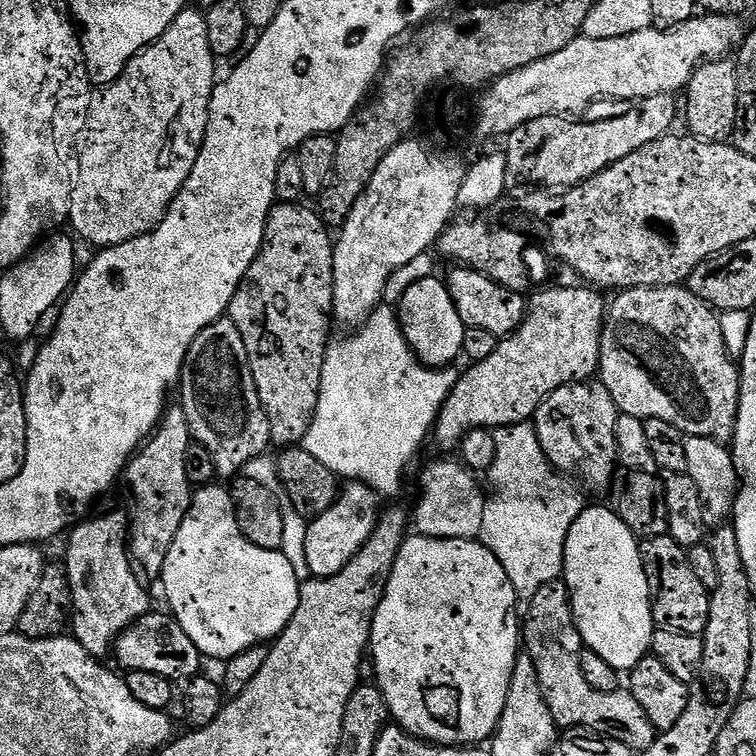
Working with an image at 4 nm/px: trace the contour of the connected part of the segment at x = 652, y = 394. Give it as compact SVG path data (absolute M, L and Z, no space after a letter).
M675 284L669 288L625 288L619 293L616 301L607 305L604 313L604 329L600 332L600 367L598 380L610 390L610 398L614 398L617 409L623 415L633 416L639 420L662 418L662 422L670 422L670 426L678 426L685 436L705 436L714 438L719 444L728 444L736 429L738 418L738 402L740 401L740 369L735 359L728 357L728 344L724 341L724 328L720 325L721 317L716 309L710 307L702 298L698 298L687 286Z

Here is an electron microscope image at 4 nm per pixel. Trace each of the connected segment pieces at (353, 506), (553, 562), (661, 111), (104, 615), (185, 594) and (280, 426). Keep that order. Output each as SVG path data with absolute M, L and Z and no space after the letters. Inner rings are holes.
M349 483L337 496L330 510L323 512L319 518L311 521L306 534L306 566L310 566L313 577L323 578L338 574L362 550L362 546L376 529L378 507L377 493L365 484Z
M531 423L498 428L495 429L494 435L497 454L494 455L492 467L486 472L486 477L492 483L492 492L490 488L490 495L484 502L479 539L491 550L494 558L502 562L502 570L506 570L506 578L510 578L517 597L527 602L534 598L534 594L538 594L542 586L561 579L566 538L570 534L570 526L574 526L574 522L584 511L586 501L583 500L585 497L581 489L567 475L557 472L552 467L538 442L536 429Z
M671 95L651 96L639 106L632 106L625 116L612 116L609 120L596 120L593 124L571 124L571 119L563 116L543 116L534 122L526 122L518 126L518 130L508 133L506 137L506 155L508 158L508 174L513 181L529 180L529 185L539 186L544 190L567 190L575 188L598 175L603 168L609 168L614 162L634 154L634 150L642 150L650 142L660 140L673 131L672 123L678 120L678 104Z
M120 512L94 516L81 519L67 533L68 553L62 563L68 570L72 591L71 635L91 656L104 658L113 651L117 638L150 611L150 604L130 555L129 517Z
M213 482L195 489L190 510L186 514L186 518L182 518L182 526L178 526L178 538L174 538L174 542L170 546L170 554L166 554L162 581L164 580L164 596L168 599L169 606L167 605L167 607L170 609L171 615L176 617L176 621L180 623L182 630L186 630L186 634L193 640L194 646L198 646L201 657L208 659L209 656L212 660L227 662L238 654L250 650L256 644L268 644L275 641L276 637L284 631L284 627L290 622L290 618L294 618L294 610L298 610L302 582L298 578L294 578L294 566L290 566L290 558L286 558L283 552L262 550L262 546L254 546L254 542L250 542L246 538L246 534L242 534L242 530L238 530L231 491L227 487L219 488L218 485L219 483Z
M300 202L277 203L272 207L258 258L254 258L227 311L234 326L238 326L238 334L242 334L254 386L268 415L272 444L276 446L299 445L310 430L310 422L318 406L324 355L328 353L334 329L334 240L331 235L328 237L329 229L320 219L319 211L302 205Z

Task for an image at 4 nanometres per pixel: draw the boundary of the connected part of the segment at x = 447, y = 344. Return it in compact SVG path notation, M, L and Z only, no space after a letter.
M433 274L414 282L398 303L400 329L412 352L427 368L441 370L455 365L464 351L464 323L454 310L454 300L450 298L448 285L439 275Z

